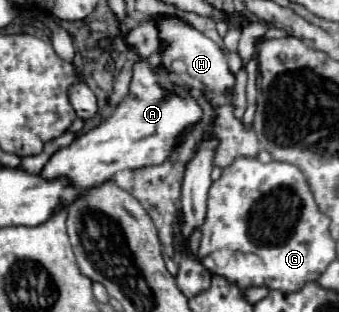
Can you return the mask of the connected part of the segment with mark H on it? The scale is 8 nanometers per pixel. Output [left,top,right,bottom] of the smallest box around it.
[156,16,236,94]

